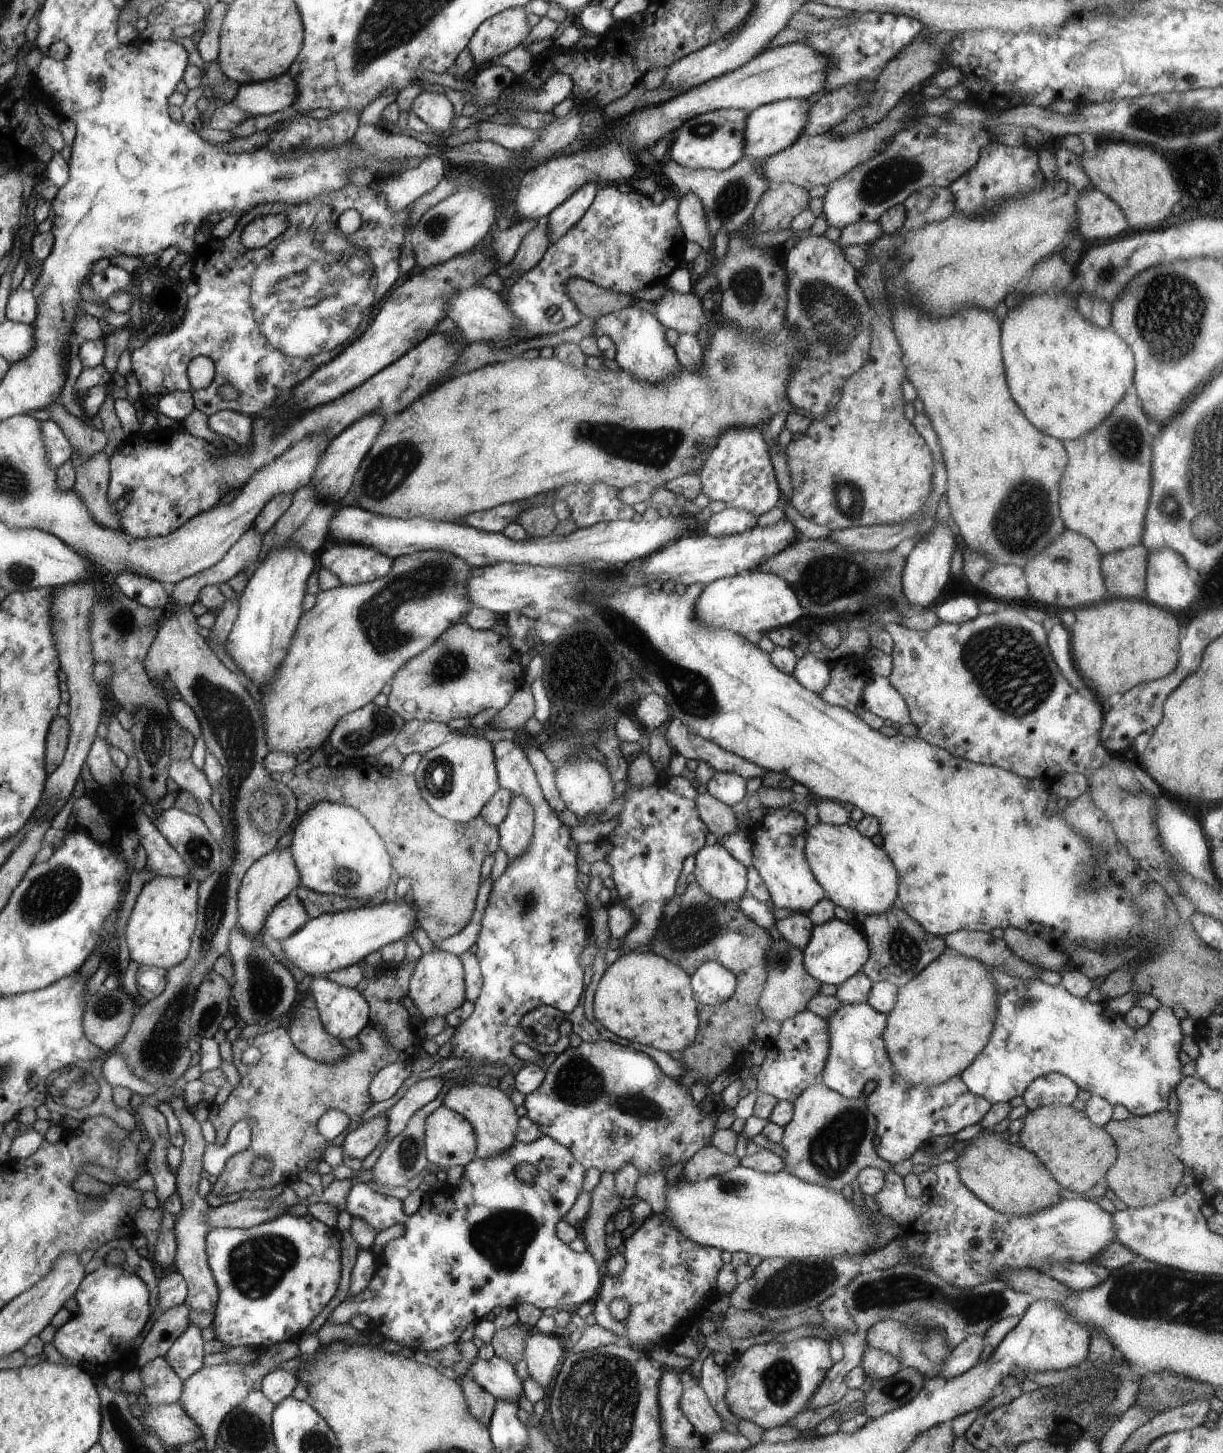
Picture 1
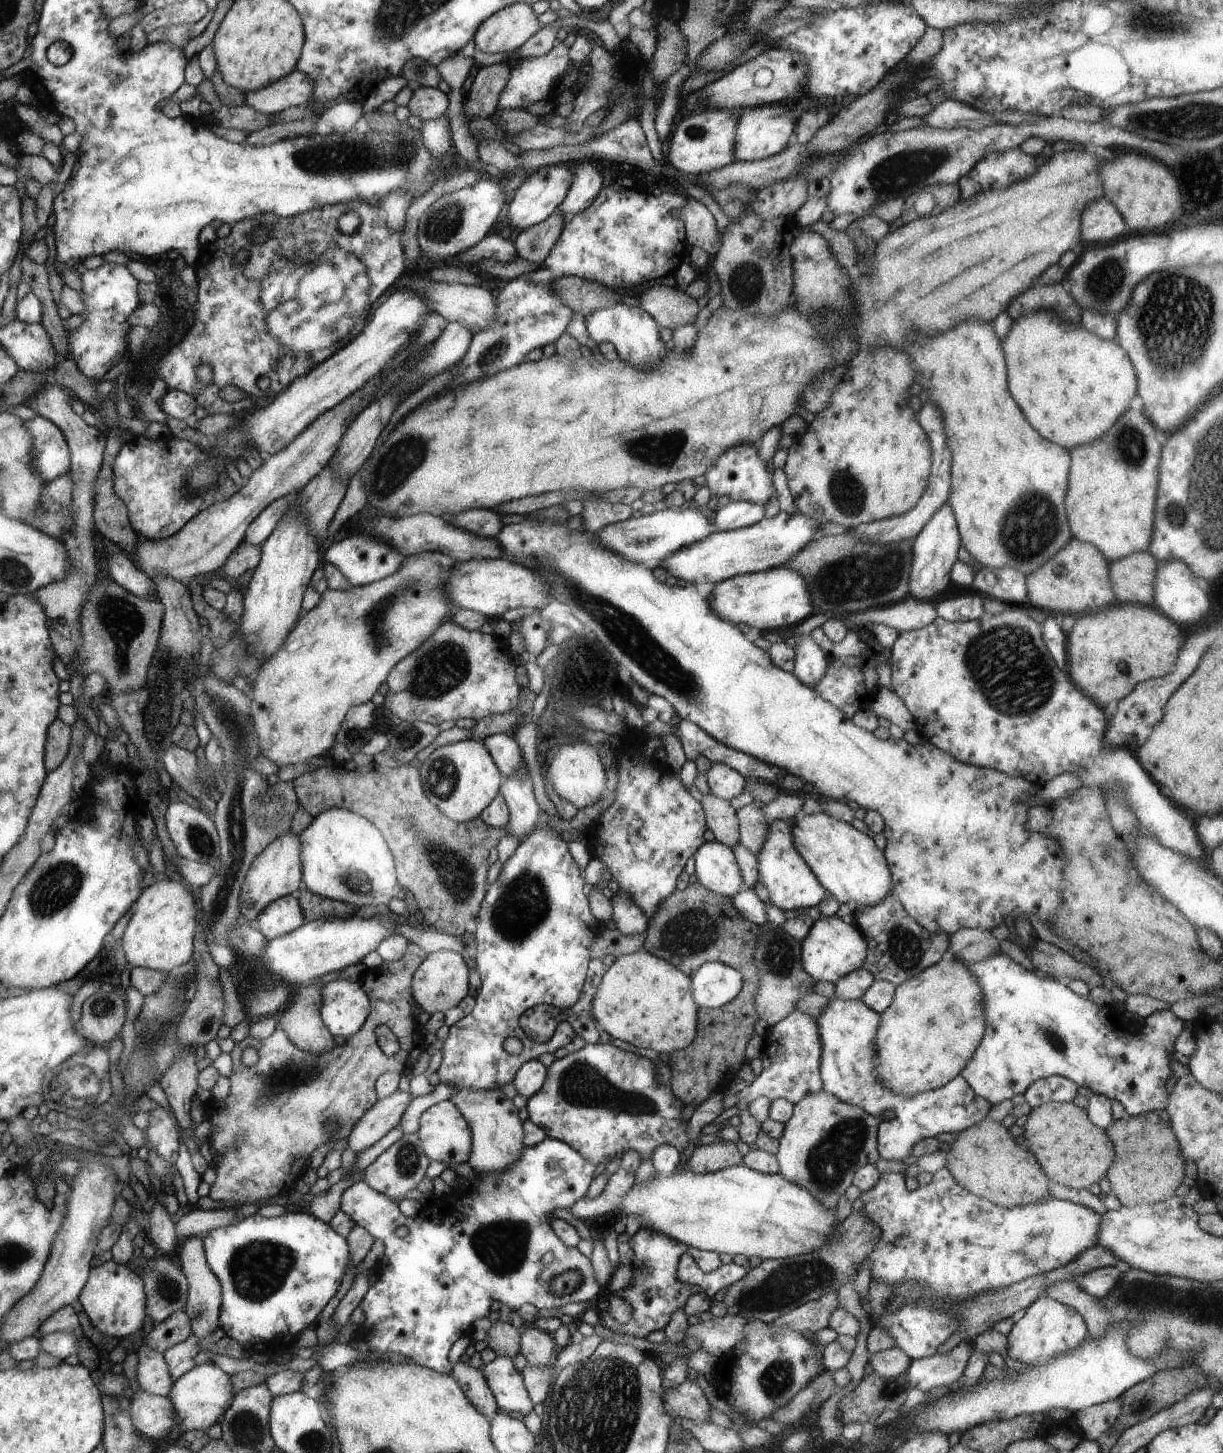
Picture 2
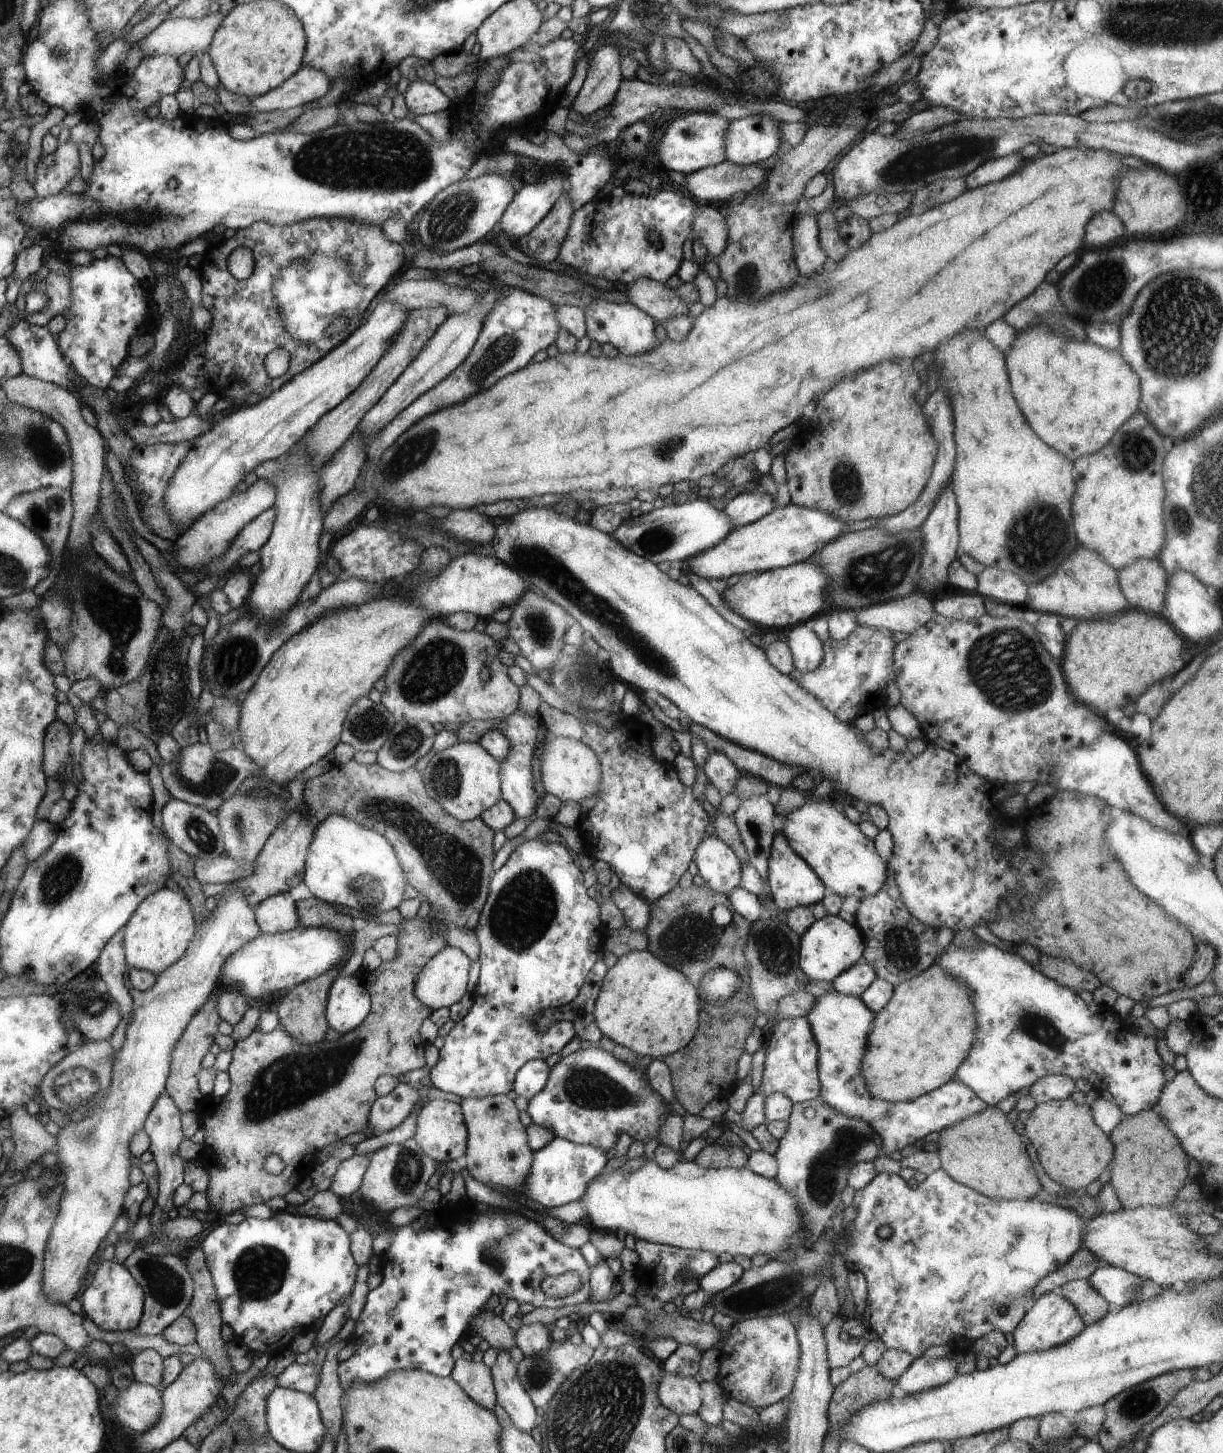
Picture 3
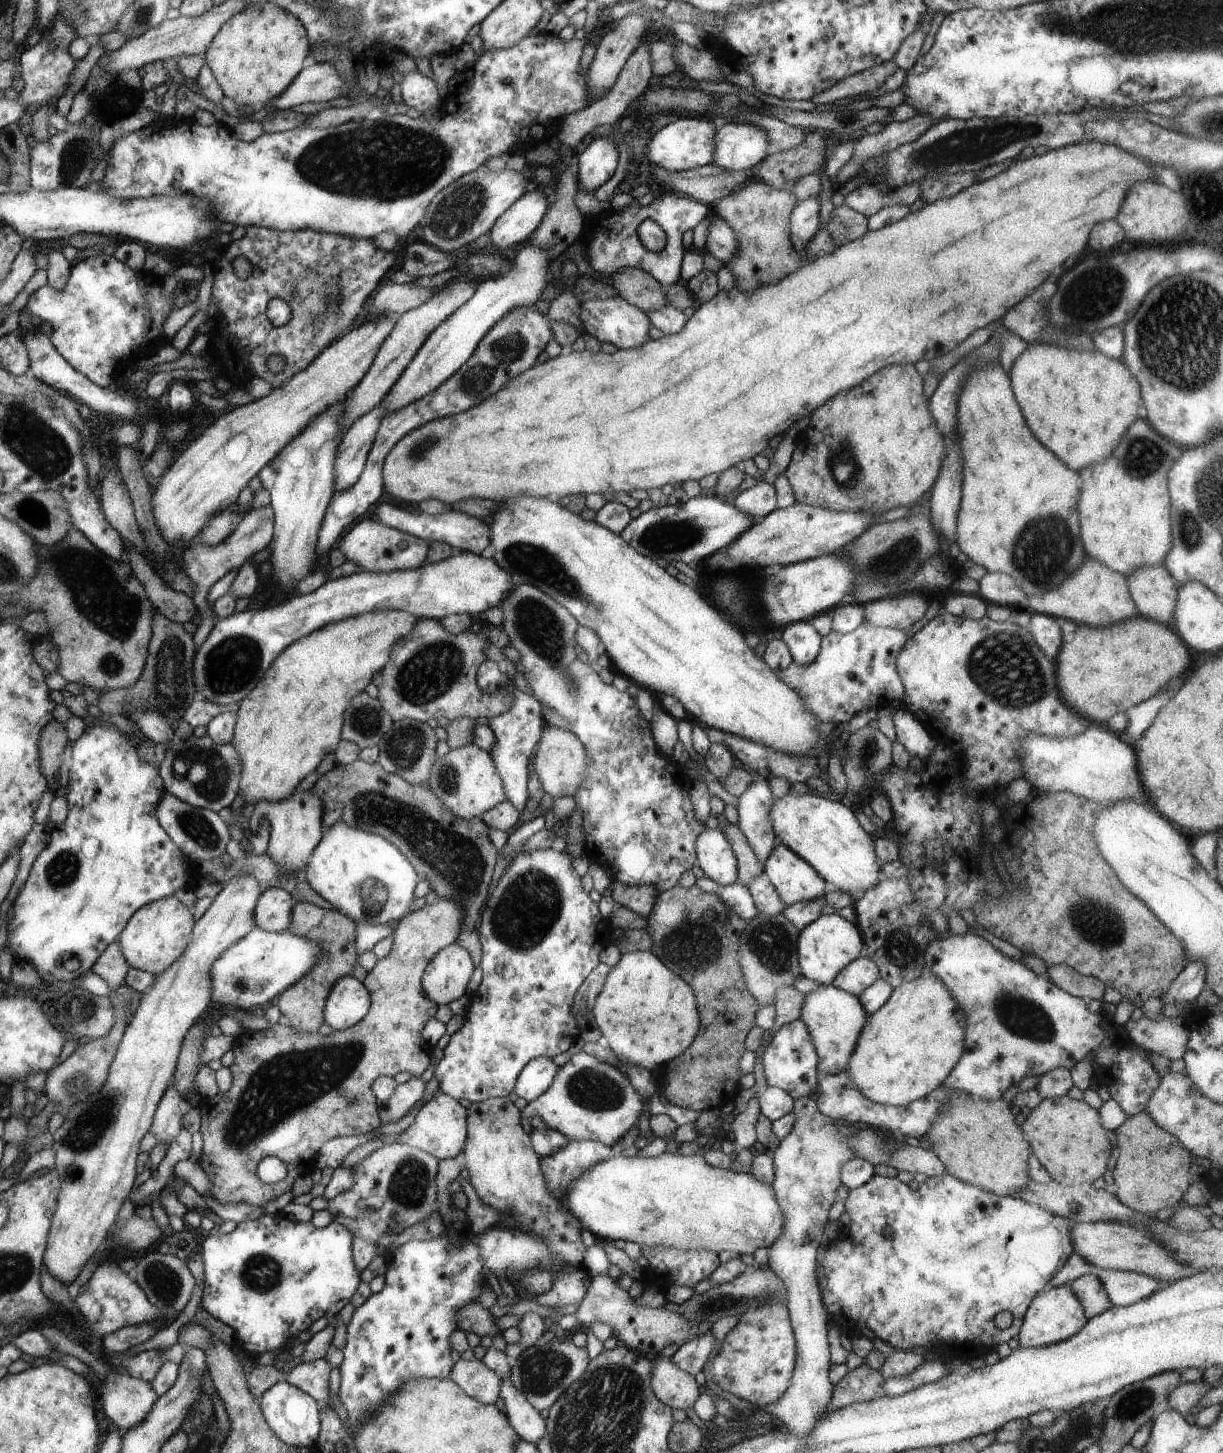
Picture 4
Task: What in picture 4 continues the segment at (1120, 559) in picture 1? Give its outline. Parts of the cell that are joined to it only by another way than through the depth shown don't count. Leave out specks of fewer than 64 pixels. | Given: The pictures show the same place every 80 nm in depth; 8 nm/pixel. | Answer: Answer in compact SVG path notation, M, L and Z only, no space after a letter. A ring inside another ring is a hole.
M1142 566L1126 577L1139 614L1171 626L1178 602L1179 582L1162 566Z

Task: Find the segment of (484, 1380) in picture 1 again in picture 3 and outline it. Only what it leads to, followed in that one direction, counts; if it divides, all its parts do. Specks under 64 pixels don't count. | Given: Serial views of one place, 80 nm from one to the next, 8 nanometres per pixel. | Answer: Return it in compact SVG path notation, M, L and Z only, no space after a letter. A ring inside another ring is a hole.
M500 1351L496 1362L490 1367L490 1370L495 1384L494 1388L497 1396L497 1404L506 1410L510 1417L509 1421L529 1433L531 1433L535 1426L543 1427L544 1417L538 1415L530 1395L526 1392L524 1386L522 1386L517 1373L517 1366L510 1357L510 1352Z

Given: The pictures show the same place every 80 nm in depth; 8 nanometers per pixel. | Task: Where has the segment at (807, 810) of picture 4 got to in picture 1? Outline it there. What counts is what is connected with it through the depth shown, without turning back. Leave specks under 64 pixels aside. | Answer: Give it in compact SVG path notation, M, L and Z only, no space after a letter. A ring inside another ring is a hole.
M822 822L814 827L809 827L806 824L804 836L805 855L811 871L825 890L825 898L830 899L836 907L849 910L856 919L870 915L881 915L896 908L899 889L899 876L896 867L886 851L874 845L871 838L866 838L847 824L838 826Z

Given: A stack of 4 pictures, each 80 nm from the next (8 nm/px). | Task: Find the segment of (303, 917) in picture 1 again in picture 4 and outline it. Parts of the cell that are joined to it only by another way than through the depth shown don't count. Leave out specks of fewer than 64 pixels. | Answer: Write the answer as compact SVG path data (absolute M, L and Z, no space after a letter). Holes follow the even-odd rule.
M264 887L257 902L257 927L274 933L288 931L293 922L293 906L291 894L284 888Z

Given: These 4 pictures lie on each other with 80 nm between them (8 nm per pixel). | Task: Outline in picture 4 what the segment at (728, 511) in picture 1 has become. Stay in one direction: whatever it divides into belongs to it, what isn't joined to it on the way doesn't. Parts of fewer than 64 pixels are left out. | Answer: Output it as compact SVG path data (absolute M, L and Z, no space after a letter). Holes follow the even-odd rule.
M766 481L751 482L744 487L731 501L740 512L752 516L756 520L764 518L776 510L776 490L774 485Z

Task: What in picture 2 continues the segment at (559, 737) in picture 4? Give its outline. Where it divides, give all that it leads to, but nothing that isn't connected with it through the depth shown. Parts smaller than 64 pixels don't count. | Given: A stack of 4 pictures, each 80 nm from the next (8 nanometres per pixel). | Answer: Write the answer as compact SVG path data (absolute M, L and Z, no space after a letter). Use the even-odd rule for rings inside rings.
M574 740L568 745L560 745L556 754L546 763L546 772L551 778L553 790L578 810L598 802L609 794L606 788L606 770L598 757L597 747Z

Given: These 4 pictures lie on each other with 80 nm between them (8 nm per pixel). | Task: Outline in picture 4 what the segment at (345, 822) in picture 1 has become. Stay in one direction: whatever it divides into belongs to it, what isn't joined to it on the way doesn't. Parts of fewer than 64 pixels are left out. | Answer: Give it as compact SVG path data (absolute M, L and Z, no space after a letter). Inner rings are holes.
M336 822L324 834L307 863L306 880L310 888L358 924L395 925L410 913L418 874L404 852L388 840L344 822ZM364 908L364 916L362 916Z

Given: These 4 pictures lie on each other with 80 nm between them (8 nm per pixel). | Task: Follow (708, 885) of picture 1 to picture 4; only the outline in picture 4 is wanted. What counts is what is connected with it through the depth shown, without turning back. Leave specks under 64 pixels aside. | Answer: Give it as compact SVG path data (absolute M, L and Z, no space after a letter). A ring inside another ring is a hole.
M705 827L696 838L695 852L704 876L718 884L716 894L724 886L739 883L737 860L722 830Z

